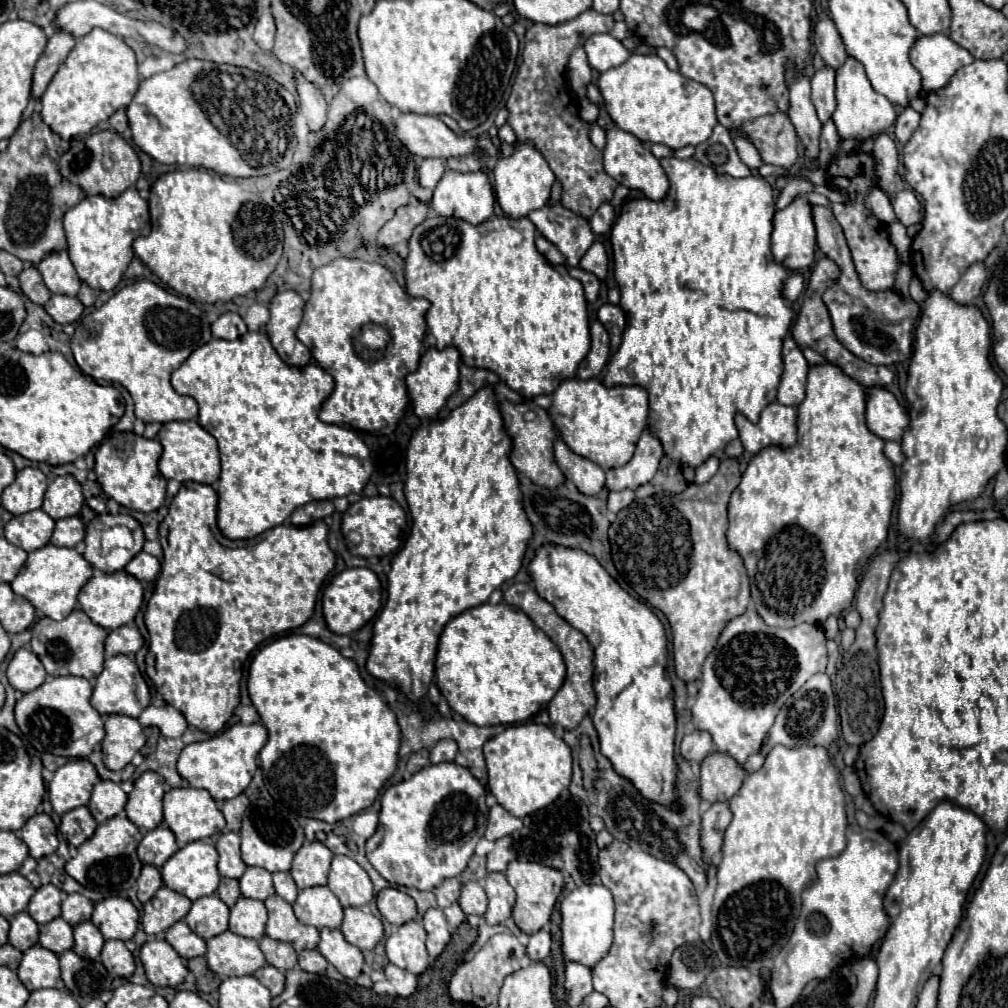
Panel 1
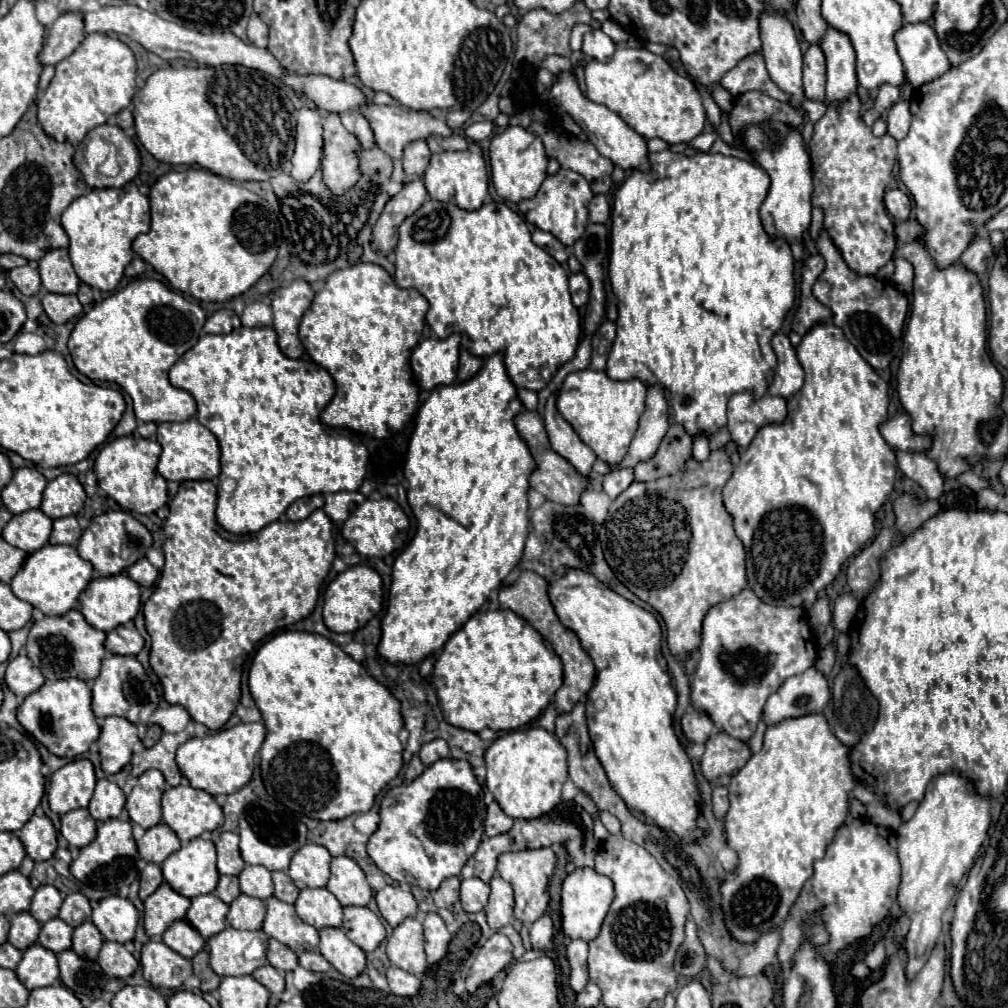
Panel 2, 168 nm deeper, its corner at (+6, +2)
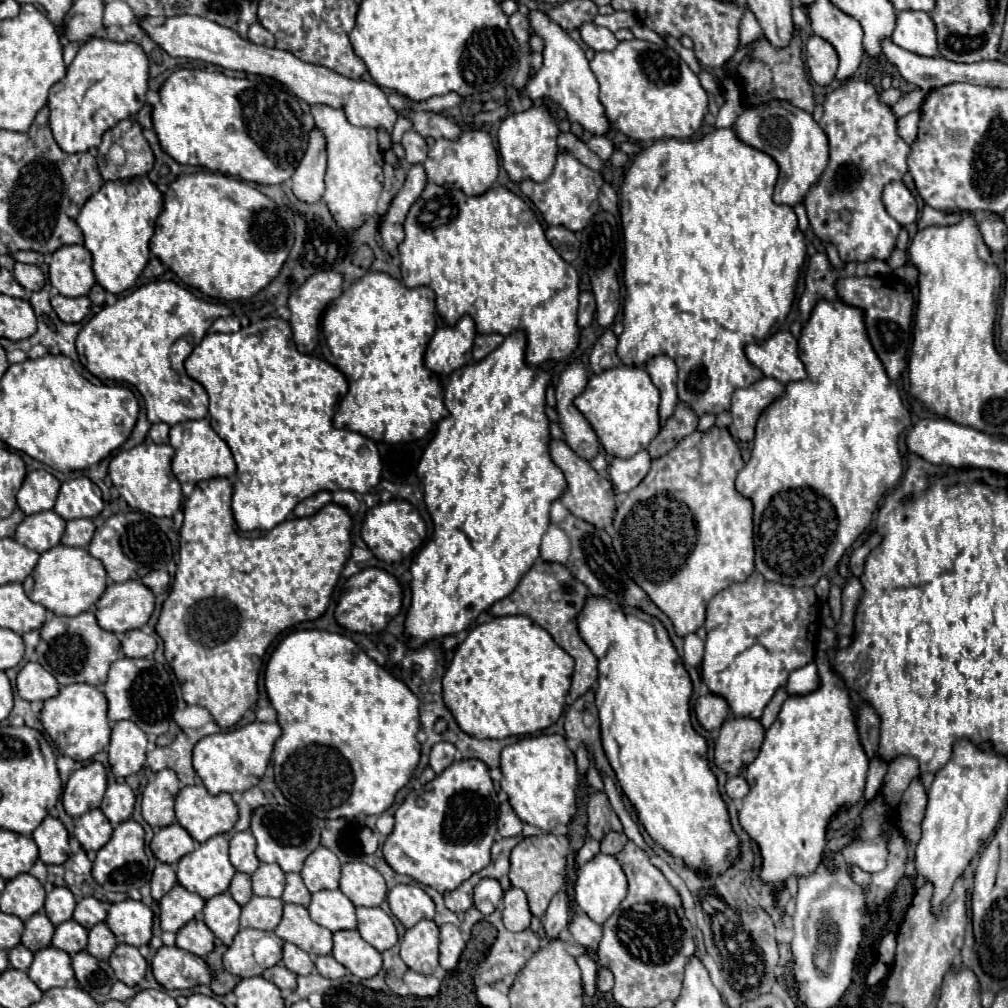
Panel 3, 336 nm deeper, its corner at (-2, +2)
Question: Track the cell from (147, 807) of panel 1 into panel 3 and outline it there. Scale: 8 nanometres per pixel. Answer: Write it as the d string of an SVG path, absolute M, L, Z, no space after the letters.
M161 770L157 772L143 790L143 818L153 828L169 826L175 820L175 796L179 792L179 780L175 772Z

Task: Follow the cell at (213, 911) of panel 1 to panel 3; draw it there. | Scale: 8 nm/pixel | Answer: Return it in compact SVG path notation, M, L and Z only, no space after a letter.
M229 892L209 898L203 908L205 924L227 946L233 942L235 934L239 932L239 914L241 914L241 906L229 896Z

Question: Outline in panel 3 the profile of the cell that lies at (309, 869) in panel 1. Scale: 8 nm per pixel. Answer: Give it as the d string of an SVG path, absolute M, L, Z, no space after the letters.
M319 846L313 854L307 856L305 866L301 870L301 878L309 892L339 888L339 876L341 876L339 858L329 848L323 846Z

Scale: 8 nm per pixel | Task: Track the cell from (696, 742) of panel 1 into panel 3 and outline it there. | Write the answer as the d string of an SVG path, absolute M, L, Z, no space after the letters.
M707 694L697 700L695 714L703 728L715 730L715 728L721 728L721 724L725 722L725 718L729 714L729 704L725 698L721 698L717 694Z

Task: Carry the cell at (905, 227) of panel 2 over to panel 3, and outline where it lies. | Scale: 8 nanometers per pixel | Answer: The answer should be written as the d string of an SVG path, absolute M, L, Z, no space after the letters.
M926 205L925 208L923 208L923 214L921 214L919 228L931 226L931 224L939 224L939 226L955 224L957 220L959 220L959 214L947 214L947 212L941 212L941 210L935 210L935 208Z

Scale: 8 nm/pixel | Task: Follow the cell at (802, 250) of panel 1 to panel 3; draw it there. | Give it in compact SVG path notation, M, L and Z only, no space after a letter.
M771 100L759 106L747 108L737 118L735 130L745 144L773 156L775 162L779 164L779 182L773 194L773 200L777 204L789 204L789 206L799 204L827 166L829 146L827 146L827 136L823 128L813 120L809 112L789 102Z

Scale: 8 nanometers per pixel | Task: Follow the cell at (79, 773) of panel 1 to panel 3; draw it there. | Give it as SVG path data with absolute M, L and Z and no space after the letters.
M91 762L75 770L63 790L65 812L73 818L101 806L107 790L107 776L101 762Z

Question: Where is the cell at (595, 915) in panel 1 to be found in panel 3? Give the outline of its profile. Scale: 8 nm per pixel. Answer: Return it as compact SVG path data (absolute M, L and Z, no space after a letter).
M599 852L591 862L581 866L577 882L575 882L575 902L593 922L603 924L625 896L627 896L627 878L615 856Z

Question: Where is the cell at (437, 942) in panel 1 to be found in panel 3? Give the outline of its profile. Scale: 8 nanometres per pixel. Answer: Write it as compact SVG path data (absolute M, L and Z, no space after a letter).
M453 924L441 926L441 946L439 946L439 964L445 972L451 972L457 968L459 956L465 948L465 940L461 936L461 930Z

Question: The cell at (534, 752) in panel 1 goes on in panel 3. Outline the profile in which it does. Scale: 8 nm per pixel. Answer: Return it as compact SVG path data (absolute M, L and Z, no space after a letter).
M559 734L527 736L507 746L501 752L501 772L503 772L501 788L507 792L513 810L523 822L537 826L545 832L551 832L559 824L571 822L575 814L579 776L575 754L569 750L563 736Z

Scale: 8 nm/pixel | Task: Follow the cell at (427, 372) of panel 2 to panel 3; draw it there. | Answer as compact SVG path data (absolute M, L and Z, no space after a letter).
M463 316L455 326L439 328L427 346L425 366L439 376L447 376L465 366L473 360L471 350L475 334L475 322L471 316Z

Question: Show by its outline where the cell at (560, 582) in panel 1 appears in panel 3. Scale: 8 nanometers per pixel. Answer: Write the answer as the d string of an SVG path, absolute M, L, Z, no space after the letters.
M589 596L583 612L579 614L579 634L599 660L599 686L597 686L595 696L597 696L597 710L599 710L599 720L601 720L601 740L603 740L603 748L605 748L605 754L609 758L609 764L617 774L617 782L623 788L623 794L631 800L631 804L637 810L637 816L639 816L641 824L645 826L647 834L661 848L665 848L665 852L685 860L685 864L689 864L689 868L697 868L697 872L709 872L709 876L721 876L727 868L731 868L735 858L739 858L739 854L741 854L739 852L739 838L733 832L733 826L729 822L727 804L725 804L725 800L721 798L721 794L717 790L717 776L713 774L713 770L709 766L709 760L707 760L707 740L693 730L691 712L689 712L689 700L691 700L693 684L691 684L691 678L689 678L689 674L683 666L683 660L677 654L667 630L663 628L663 624L657 618L653 618L653 616L649 616L649 614L637 610L637 608L621 608L615 602L609 602L605 598Z

